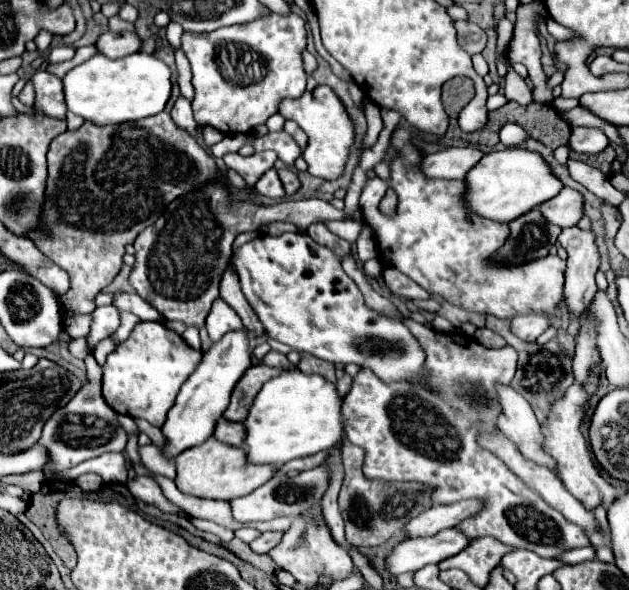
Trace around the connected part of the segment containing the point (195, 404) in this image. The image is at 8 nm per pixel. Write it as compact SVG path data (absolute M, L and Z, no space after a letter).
M245 329L237 331L237 333L229 333L221 341L213 343L211 349L203 355L195 373L181 387L181 391L175 399L175 405L169 409L167 421L161 427L161 431L165 435L165 445L161 445L159 451L163 453L163 457L173 459L181 451L201 445L207 437L211 437L217 419L223 415L225 407L229 405L229 395L231 395L235 383L251 367L251 355L249 355L249 345L247 345L245 333L247 333Z

